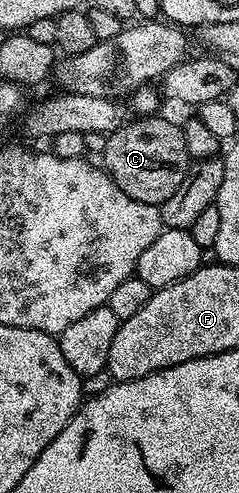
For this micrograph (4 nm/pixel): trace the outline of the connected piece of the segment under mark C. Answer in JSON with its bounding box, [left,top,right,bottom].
[103,116,191,208]

